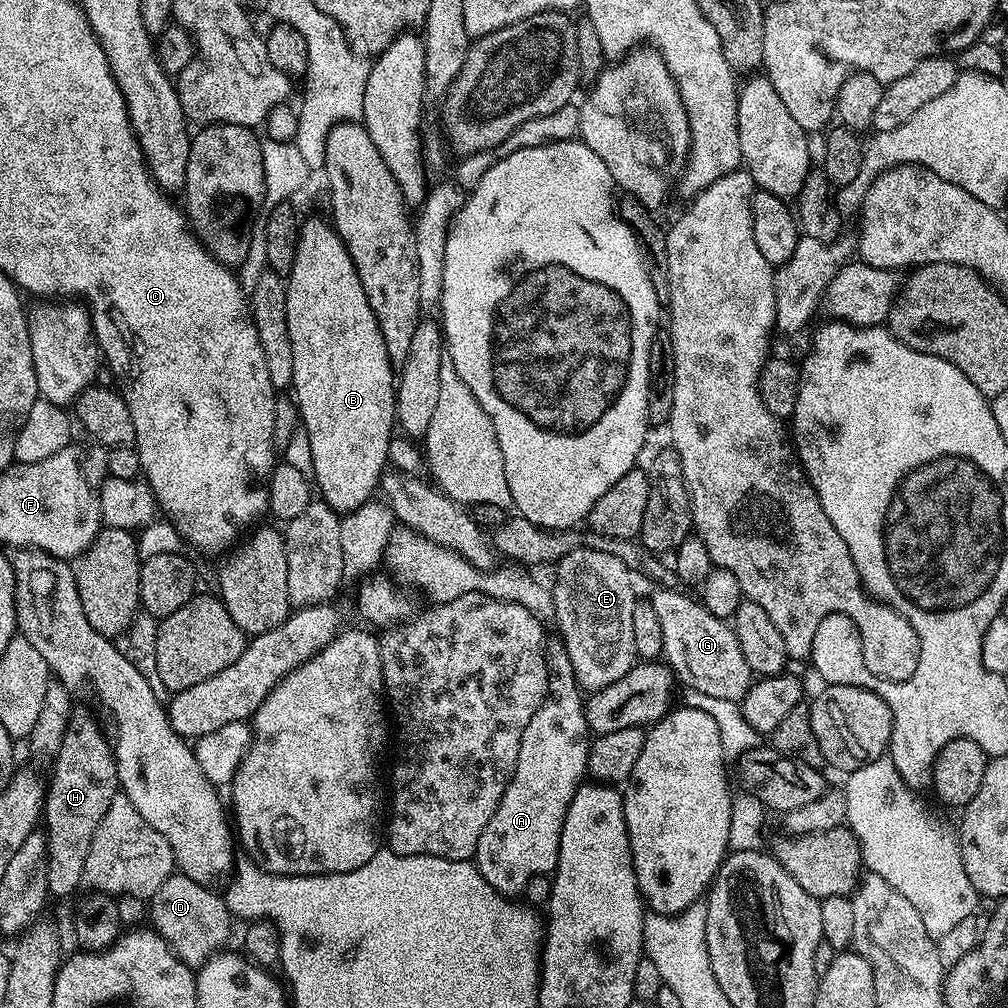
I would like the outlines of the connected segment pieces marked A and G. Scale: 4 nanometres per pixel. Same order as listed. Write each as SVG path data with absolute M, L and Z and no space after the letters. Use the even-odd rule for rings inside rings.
M549 639L544 661L548 667L548 696L522 734L512 781L494 818L482 830L474 857L477 870L501 894L523 893L532 876L555 873L566 810L588 771L590 733L584 718L586 700L576 682L570 654L566 654L559 639Z
M657 587L654 592L650 599L662 625L663 659L667 667L696 692L710 694L710 698L743 700L748 687L754 683L754 674L742 658L738 638L731 627L714 618L699 599L692 597L691 600L676 588Z

